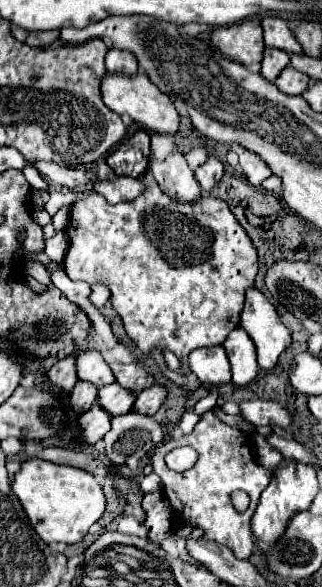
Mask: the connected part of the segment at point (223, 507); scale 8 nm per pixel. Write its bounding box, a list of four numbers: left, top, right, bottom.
[150,411,272,559]

